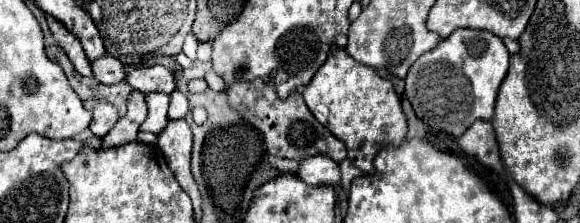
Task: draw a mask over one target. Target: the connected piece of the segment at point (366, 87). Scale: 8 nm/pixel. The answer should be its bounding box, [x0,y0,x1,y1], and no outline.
[303,46,407,174]

